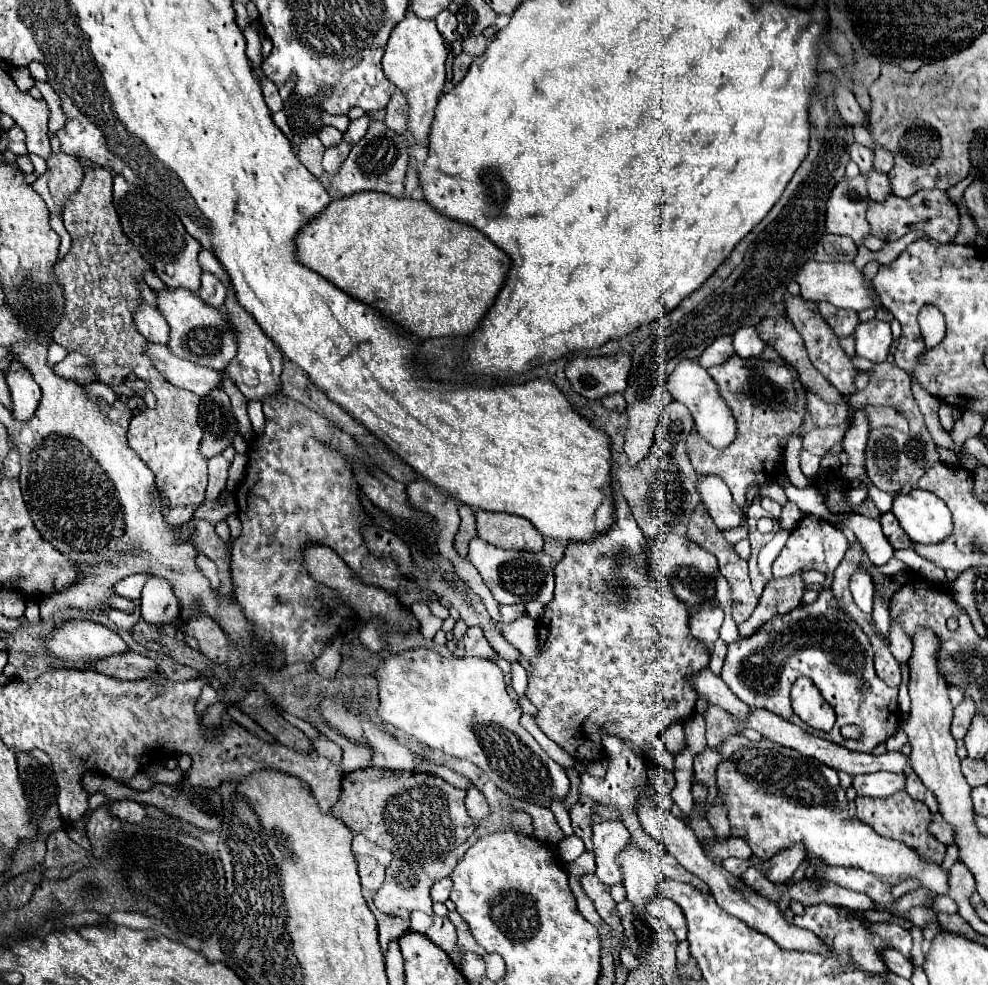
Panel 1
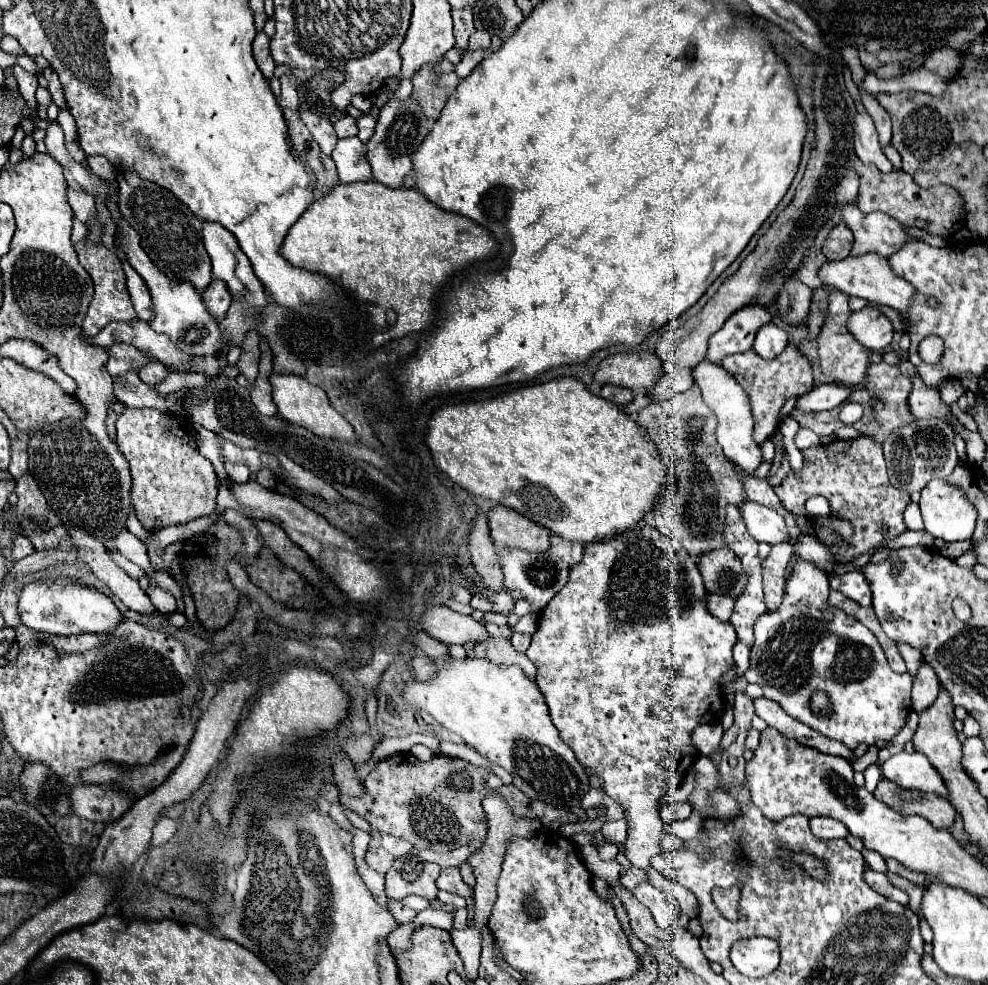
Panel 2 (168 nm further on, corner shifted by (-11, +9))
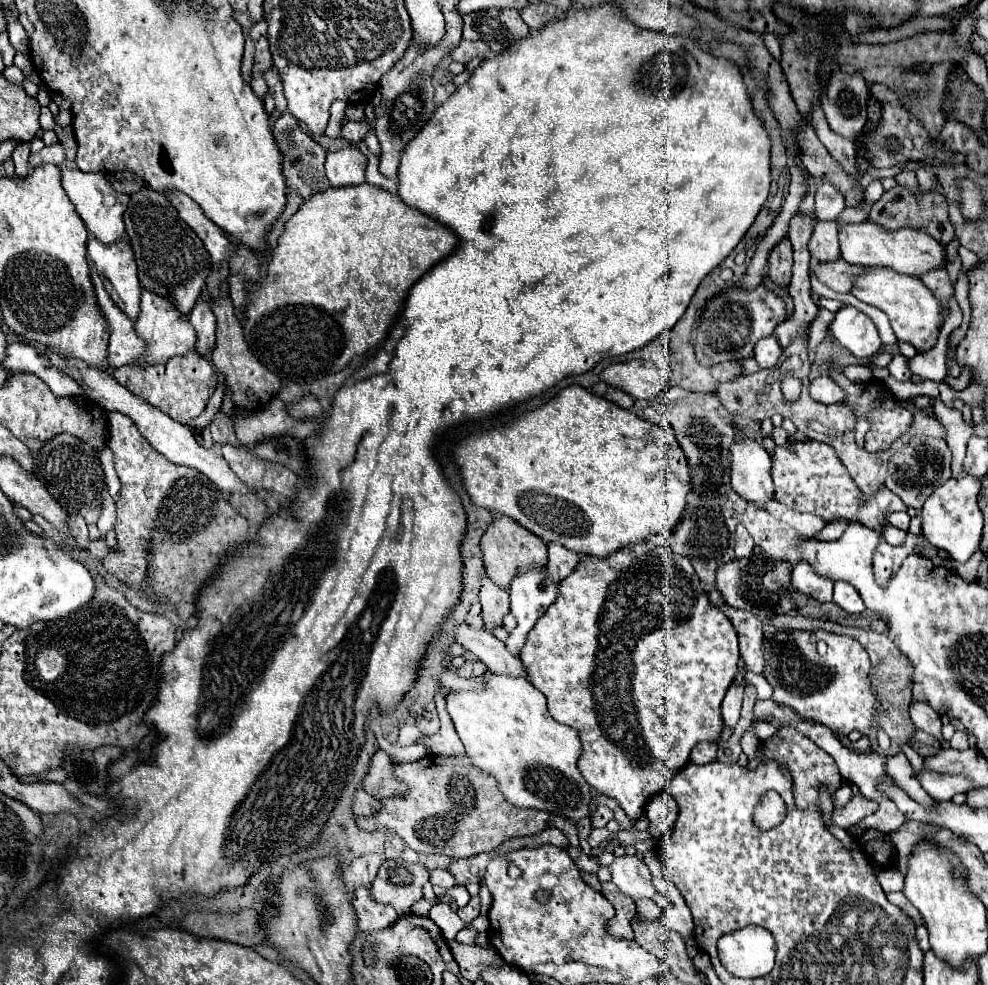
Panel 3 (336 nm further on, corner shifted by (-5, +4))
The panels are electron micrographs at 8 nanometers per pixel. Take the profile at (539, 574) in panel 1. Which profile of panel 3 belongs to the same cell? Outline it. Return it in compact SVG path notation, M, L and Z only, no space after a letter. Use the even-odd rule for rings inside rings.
M530 569L522 575L516 575L510 583L510 611L516 617L518 625L509 634L506 649L512 655L520 655L528 631L534 627L538 617L556 601L558 583L554 583L544 569Z

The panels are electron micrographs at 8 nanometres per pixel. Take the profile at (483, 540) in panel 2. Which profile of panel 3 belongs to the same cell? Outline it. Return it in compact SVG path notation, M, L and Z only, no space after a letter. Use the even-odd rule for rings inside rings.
M484 575L480 585L480 605L482 605L482 619L486 621L484 629L492 631L494 627L502 625L502 617L510 611L510 599L508 591L498 587Z

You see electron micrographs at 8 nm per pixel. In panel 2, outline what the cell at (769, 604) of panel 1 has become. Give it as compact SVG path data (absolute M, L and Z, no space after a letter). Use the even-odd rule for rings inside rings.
M858 436L854 440L834 440L826 446L812 446L812 448L806 448L802 450L802 456L804 456L804 466L800 472L790 472L782 484L774 486L778 498L784 502L784 508L788 508L792 514L808 514L806 508L804 508L804 502L810 498L810 496L824 496L828 502L830 502L830 516L836 516L840 520L848 520L854 528L852 536L848 540L843 540L832 529L824 528L816 532L816 537L822 542L826 542L828 546L832 546L832 552L834 552L834 560L836 562L848 562L848 560L854 560L856 556L872 550L876 544L880 542L888 542L888 540L894 540L896 536L900 536L906 526L904 526L904 520L902 520L902 514L906 510L906 506L910 504L910 496L902 490L896 490L890 480L888 480L888 474L886 474L886 464L884 464L884 456L882 456L882 448L872 444L870 438L866 436ZM882 526L888 526L886 532L882 532Z

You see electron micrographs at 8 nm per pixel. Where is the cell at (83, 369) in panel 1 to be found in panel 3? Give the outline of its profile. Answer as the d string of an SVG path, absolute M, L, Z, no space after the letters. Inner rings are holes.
M190 351L182 357L174 357L168 363L158 363L158 365L132 363L126 367L116 367L112 371L112 375L118 383L122 383L122 387L126 387L128 391L146 399L150 405L158 407L160 411L164 411L166 415L170 415L172 419L176 419L178 423L184 423L184 425L204 411L210 395L216 389L214 367L194 351Z

